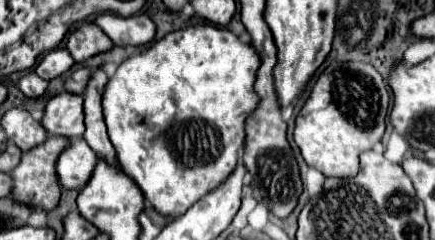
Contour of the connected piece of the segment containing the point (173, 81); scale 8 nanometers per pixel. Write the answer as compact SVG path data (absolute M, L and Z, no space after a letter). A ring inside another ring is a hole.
M199 24L169 32L139 56L127 58L107 82L103 114L117 162L159 214L179 216L209 190L221 186L235 170L245 144L245 118L259 102L253 90L257 66L261 66L259 60L257 50L241 42L231 30Z

